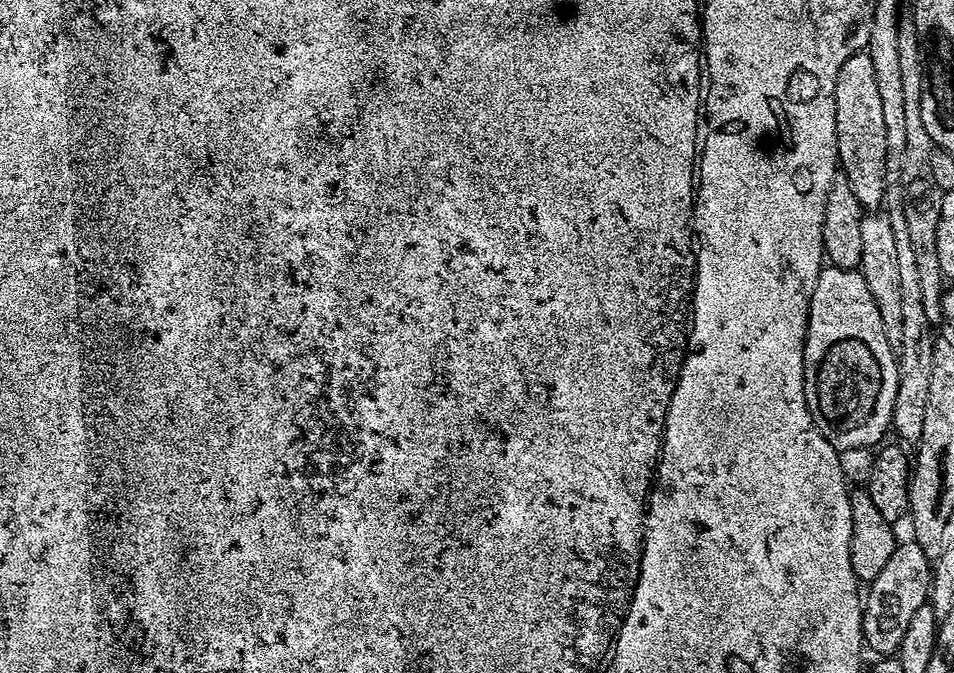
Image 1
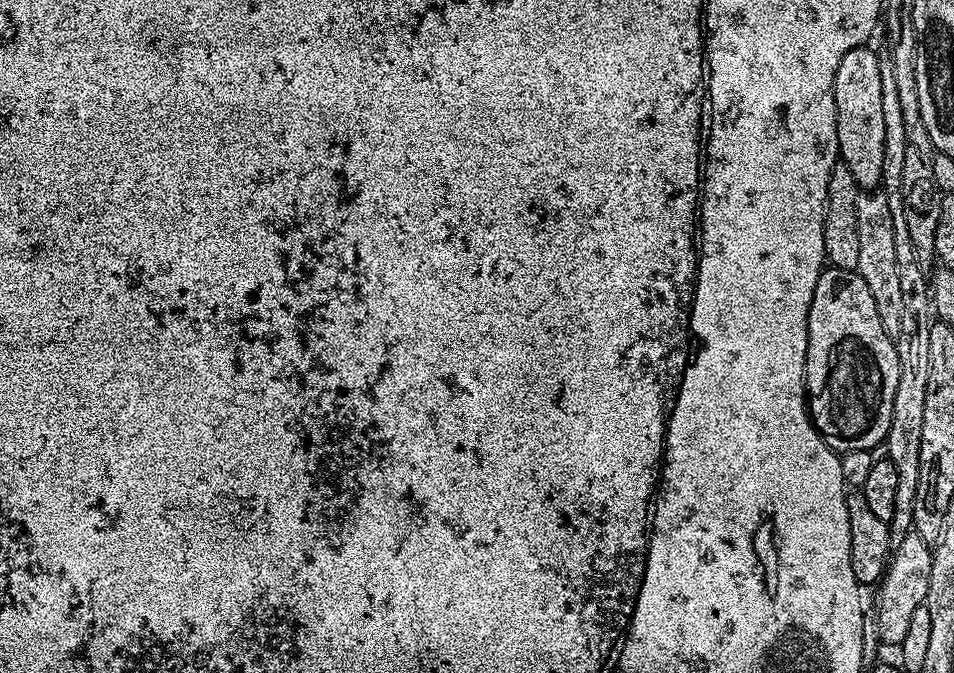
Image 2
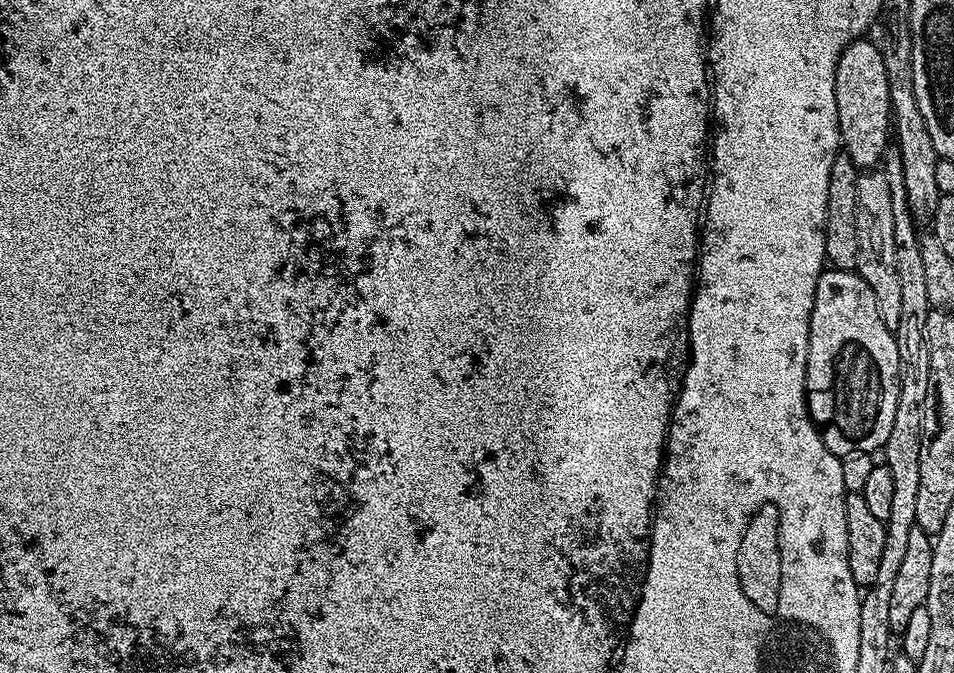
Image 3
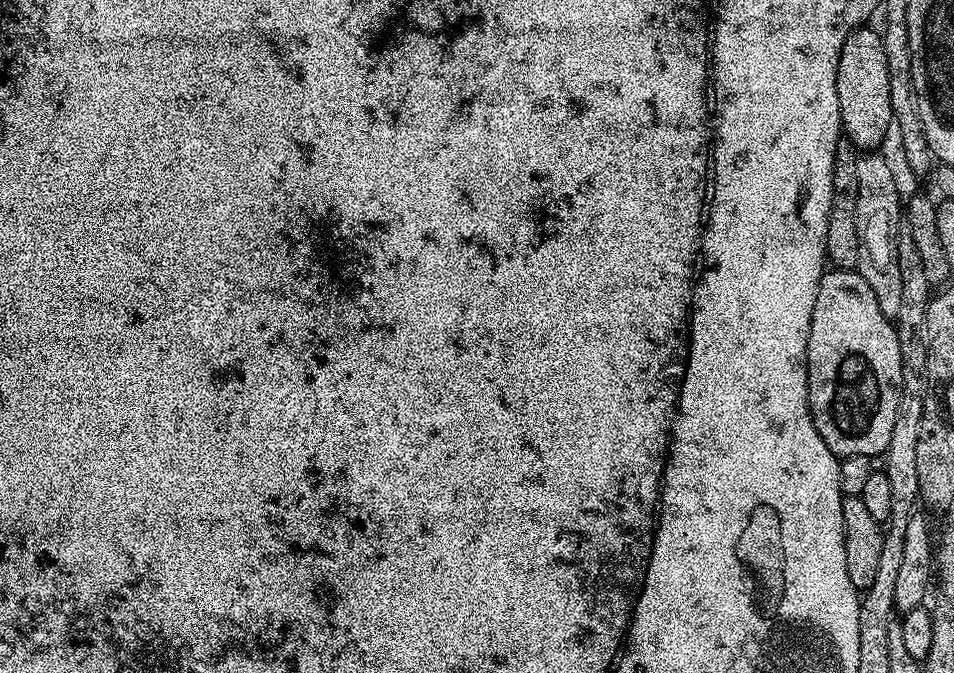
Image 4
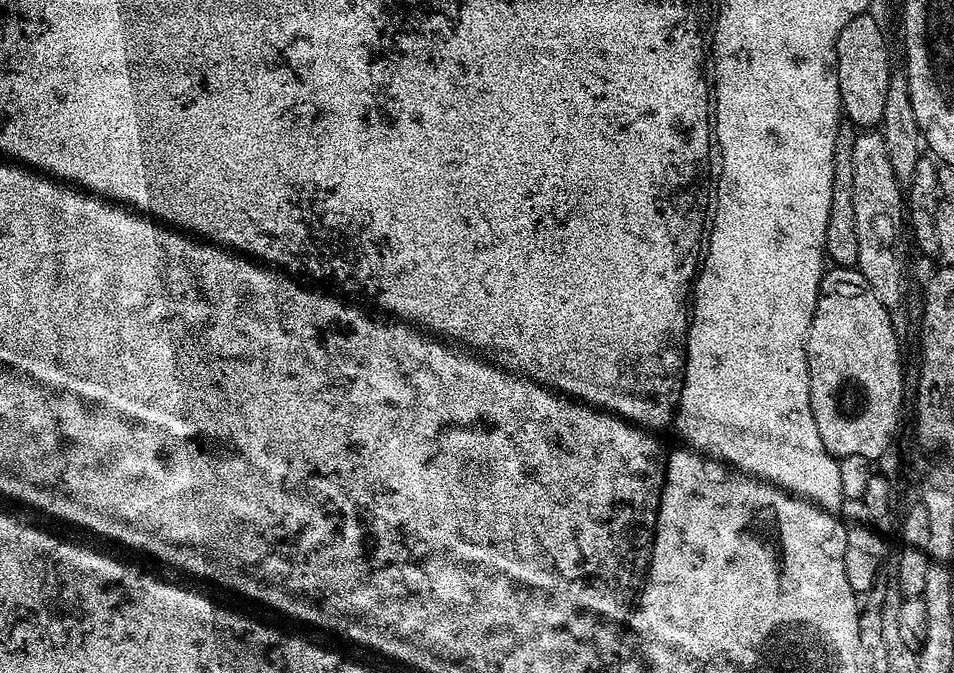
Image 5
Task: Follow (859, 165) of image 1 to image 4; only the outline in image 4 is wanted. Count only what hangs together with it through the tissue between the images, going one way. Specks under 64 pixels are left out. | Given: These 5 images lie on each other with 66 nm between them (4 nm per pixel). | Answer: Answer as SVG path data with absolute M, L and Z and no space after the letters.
M861 26L848 35L838 58L838 110L843 135L857 150L876 150L893 127L890 106L890 70L886 70L884 38L872 26Z

